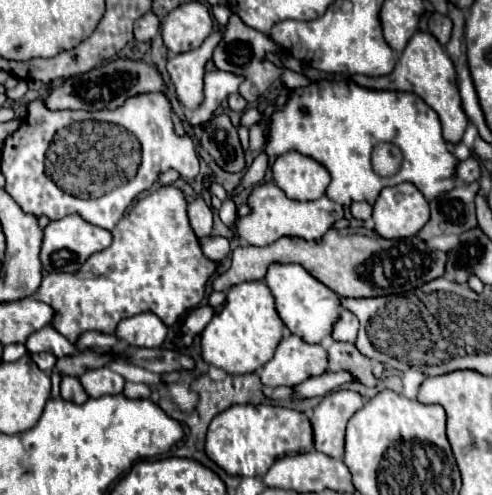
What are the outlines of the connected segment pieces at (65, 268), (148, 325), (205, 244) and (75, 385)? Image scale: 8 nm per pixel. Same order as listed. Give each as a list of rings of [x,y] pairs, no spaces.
[[[67,215],[63,219],[51,221],[45,227],[45,239],[41,247],[41,263],[47,273],[73,273],[77,271],[87,257],[91,257],[97,251],[103,251],[111,245],[113,235],[109,229],[97,227],[93,223],[87,223],[81,215]]]
[[[139,313],[123,319],[115,335],[133,347],[161,347],[167,337],[167,327],[155,313]]]
[[[208,238],[200,239],[203,254],[212,261],[221,261],[230,253],[230,242],[227,238]]]
[[[67,375],[61,381],[61,397],[65,401],[73,401],[73,403],[85,403],[87,401],[87,393],[81,387],[79,379],[77,377],[67,377]]]

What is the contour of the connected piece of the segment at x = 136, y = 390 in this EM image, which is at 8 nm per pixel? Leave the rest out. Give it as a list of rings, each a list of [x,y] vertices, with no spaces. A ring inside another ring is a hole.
[[[125,383],[123,395],[127,399],[149,399],[151,389],[147,385],[141,385],[141,383]]]

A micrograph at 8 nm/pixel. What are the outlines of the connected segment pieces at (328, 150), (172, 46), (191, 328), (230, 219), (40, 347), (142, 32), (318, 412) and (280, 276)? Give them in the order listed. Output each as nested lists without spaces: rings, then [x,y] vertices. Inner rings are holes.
[[[337,79],[337,81],[321,81],[321,89],[317,83],[311,83],[303,89],[295,89],[289,93],[287,103],[283,109],[275,111],[271,117],[271,133],[269,141],[265,145],[265,153],[273,159],[287,151],[299,151],[315,161],[319,161],[323,167],[327,167],[331,175],[331,183],[327,187],[327,197],[337,201],[339,205],[351,205],[355,201],[367,201],[369,205],[375,203],[381,189],[409,181],[427,197],[433,199],[435,195],[441,195],[443,191],[451,191],[455,187],[455,163],[451,149],[447,151],[447,143],[441,137],[441,123],[439,115],[415,93],[409,91],[377,91],[377,89],[365,89],[353,81]],[[301,109],[307,109],[303,113]],[[387,141],[397,145],[403,151],[403,165],[397,175],[393,177],[379,177],[371,169],[371,149],[375,143]]]
[[[189,1],[165,17],[161,35],[165,47],[171,53],[181,55],[197,49],[209,37],[211,29],[213,19],[209,9],[199,1]]]
[[[203,305],[203,307],[195,309],[193,313],[189,313],[189,317],[185,319],[183,329],[181,329],[183,335],[181,335],[181,339],[179,339],[183,347],[189,347],[191,341],[193,341],[193,337],[199,335],[199,333],[203,331],[203,327],[207,327],[207,323],[211,321],[213,313],[215,313],[215,309],[213,309],[211,305]]]
[[[226,199],[223,201],[219,212],[221,221],[230,229],[234,229],[236,218],[236,206],[233,201]]]
[[[47,325],[35,333],[29,335],[29,339],[25,341],[25,347],[31,355],[35,353],[41,353],[41,351],[51,351],[53,355],[57,357],[63,357],[63,355],[73,355],[77,349],[75,345],[71,345],[61,333],[55,331],[55,327]]]
[[[153,11],[145,13],[141,19],[135,21],[135,39],[137,41],[149,43],[157,31],[159,31],[159,17]]]
[[[333,391],[321,399],[321,403],[315,407],[311,417],[313,427],[313,447],[315,451],[321,451],[333,459],[343,459],[345,453],[345,427],[347,421],[365,405],[365,399],[359,393],[353,391]]]
[[[273,263],[267,269],[265,283],[275,297],[275,309],[287,329],[293,335],[303,337],[307,343],[319,343],[323,337],[331,335],[331,323],[339,319],[339,295],[335,295],[329,287],[311,277],[301,265],[295,263]]]

